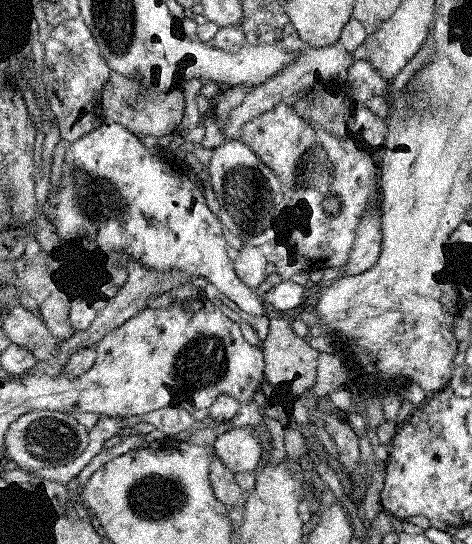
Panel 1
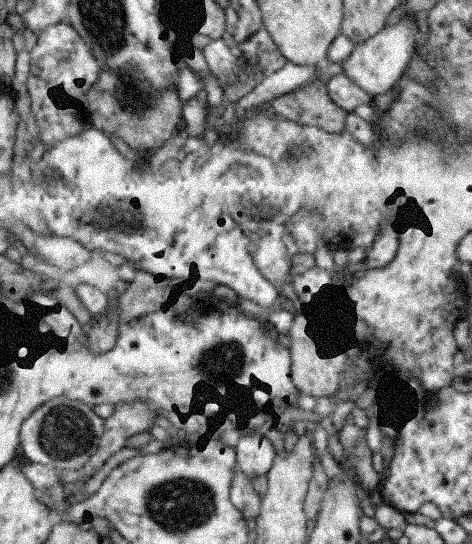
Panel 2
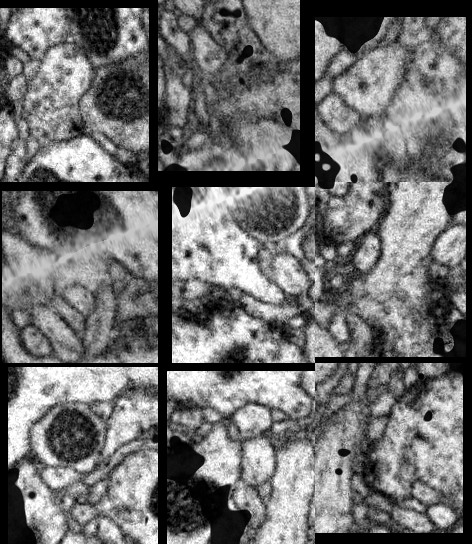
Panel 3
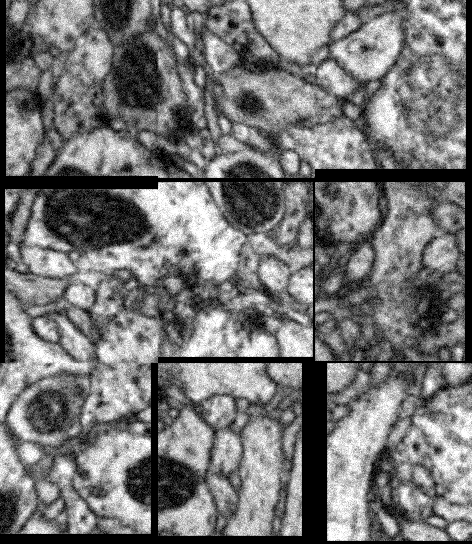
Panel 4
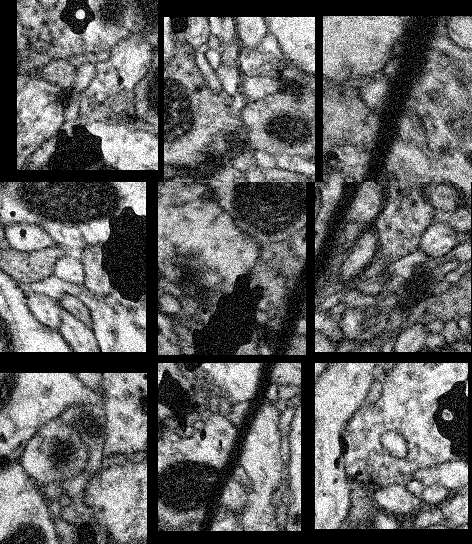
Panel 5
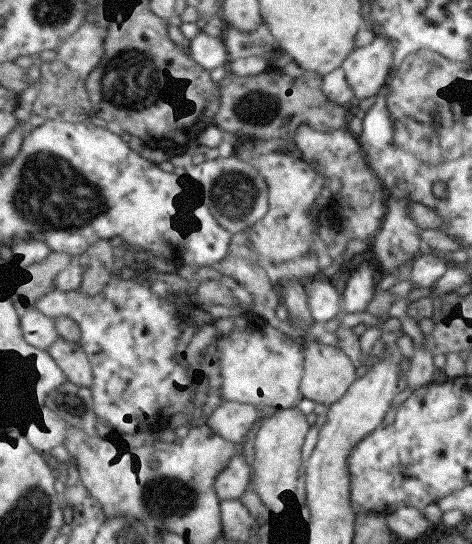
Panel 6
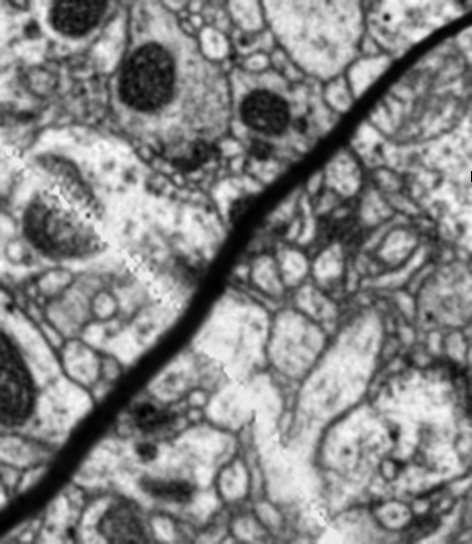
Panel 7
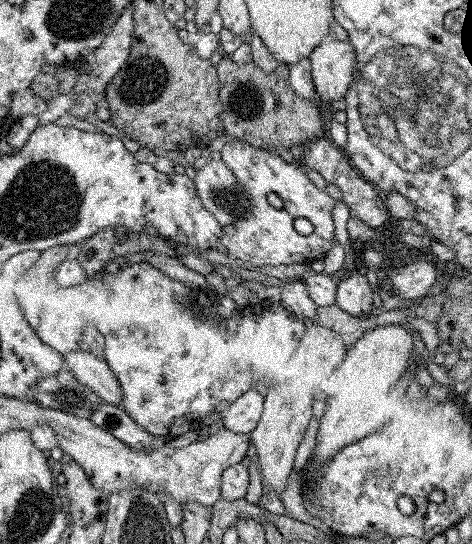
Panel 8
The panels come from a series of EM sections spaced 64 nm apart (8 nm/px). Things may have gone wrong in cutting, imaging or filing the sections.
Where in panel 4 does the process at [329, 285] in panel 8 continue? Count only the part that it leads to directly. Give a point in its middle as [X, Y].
[306, 286]

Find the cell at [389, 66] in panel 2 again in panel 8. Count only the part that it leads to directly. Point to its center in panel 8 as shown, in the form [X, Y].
[332, 67]

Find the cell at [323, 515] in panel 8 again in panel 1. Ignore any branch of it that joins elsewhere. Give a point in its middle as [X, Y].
[436, 460]

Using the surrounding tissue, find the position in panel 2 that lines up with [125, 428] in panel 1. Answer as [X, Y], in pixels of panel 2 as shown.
[144, 427]

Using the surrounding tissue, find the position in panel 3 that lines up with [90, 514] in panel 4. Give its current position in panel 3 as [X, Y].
[120, 536]

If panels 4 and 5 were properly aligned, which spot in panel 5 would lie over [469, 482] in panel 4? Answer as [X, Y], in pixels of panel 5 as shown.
[440, 444]

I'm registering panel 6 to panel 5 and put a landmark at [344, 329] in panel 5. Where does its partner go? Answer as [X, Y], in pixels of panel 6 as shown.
[360, 353]

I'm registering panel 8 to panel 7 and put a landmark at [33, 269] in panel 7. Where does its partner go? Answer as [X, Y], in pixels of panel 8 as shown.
[3, 249]

